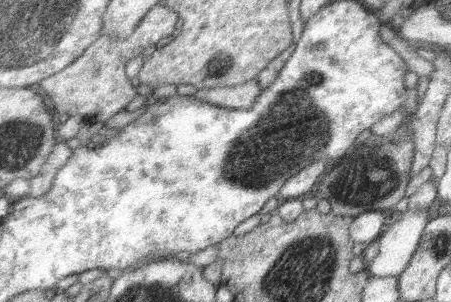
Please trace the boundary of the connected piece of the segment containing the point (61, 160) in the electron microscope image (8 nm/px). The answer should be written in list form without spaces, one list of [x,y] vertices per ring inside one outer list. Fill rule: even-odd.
[[[59,141],[55,145],[55,151],[49,157],[45,169],[41,171],[41,175],[31,181],[31,195],[29,197],[31,199],[45,199],[45,197],[49,197],[49,191],[53,189],[55,179],[57,179],[61,167],[65,167],[71,159],[73,159],[73,149],[67,143]]]

